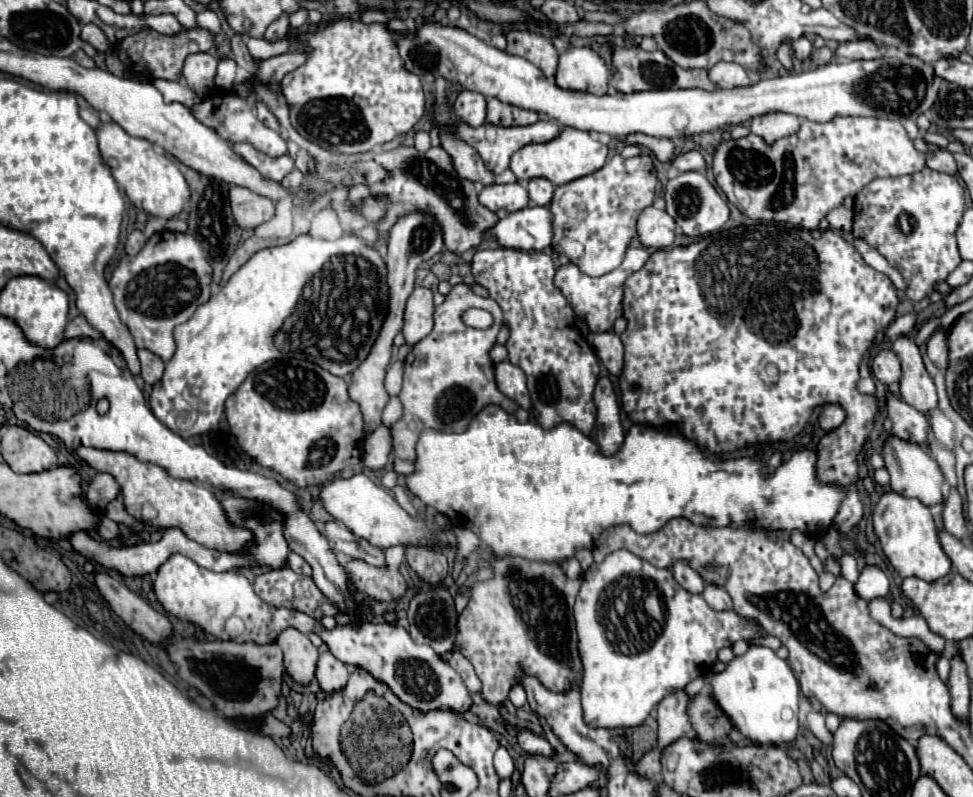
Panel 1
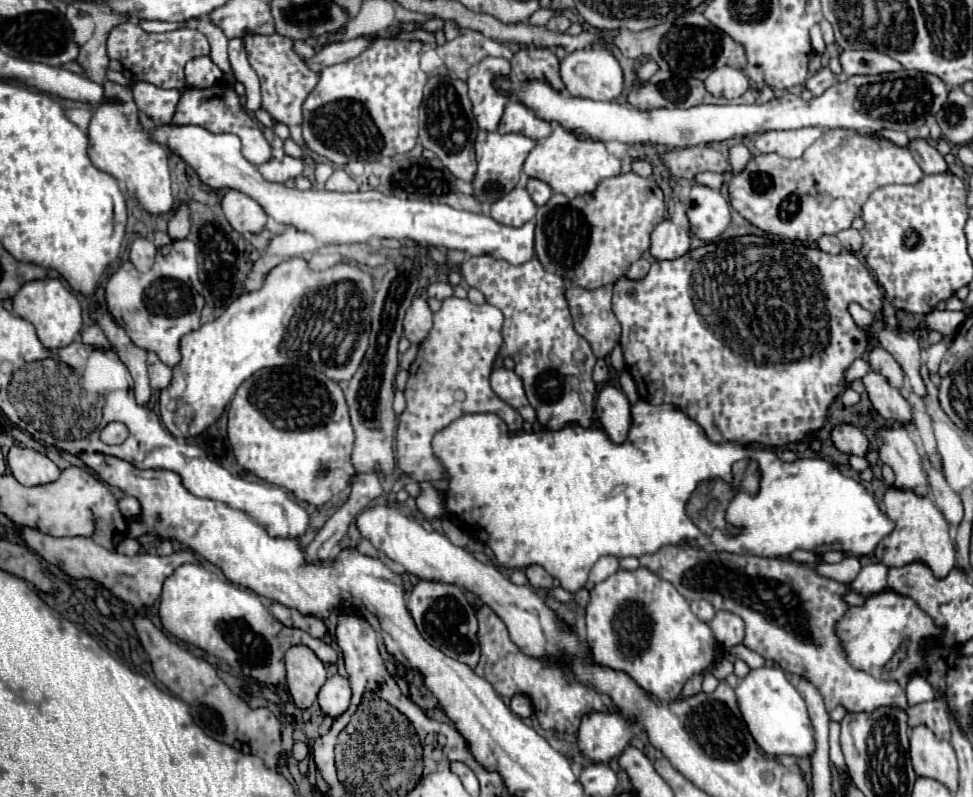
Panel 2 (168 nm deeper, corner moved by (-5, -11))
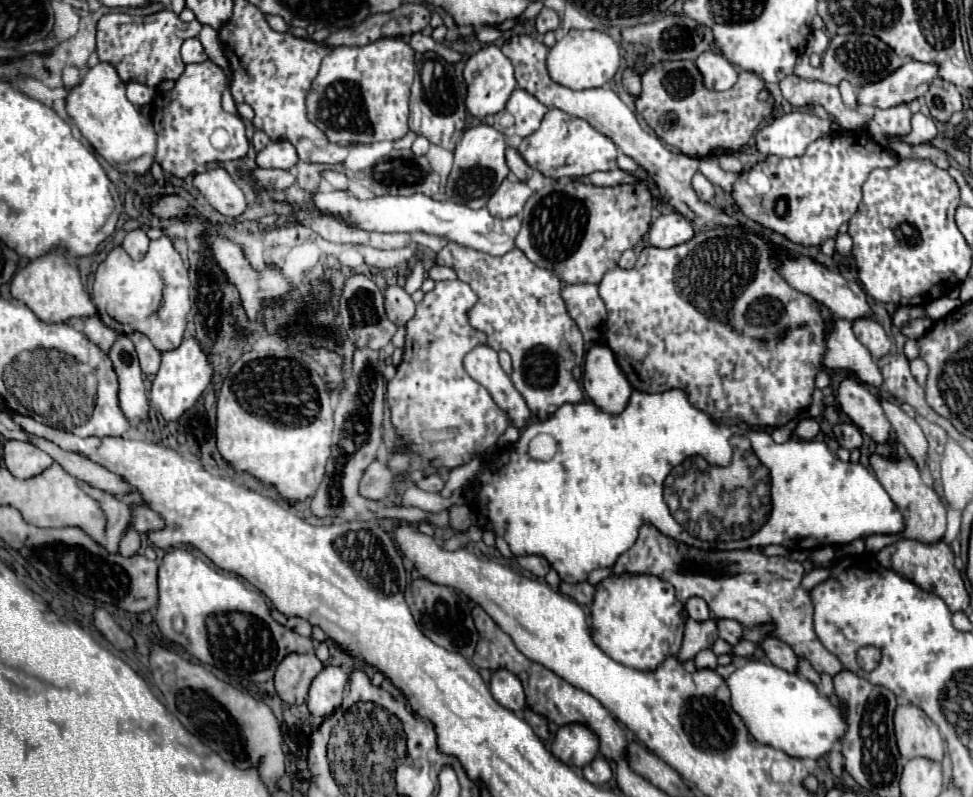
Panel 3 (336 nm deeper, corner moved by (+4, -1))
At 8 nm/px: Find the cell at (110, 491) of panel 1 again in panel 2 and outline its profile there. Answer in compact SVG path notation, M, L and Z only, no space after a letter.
M125 496L119 500L119 508L127 520L137 520L141 516L141 504L133 496Z

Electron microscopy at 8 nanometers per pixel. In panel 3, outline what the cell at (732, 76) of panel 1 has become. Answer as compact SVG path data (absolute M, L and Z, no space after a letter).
M716 52L700 54L700 58L696 60L696 66L708 90L728 90L736 84L738 70L722 54L716 54Z

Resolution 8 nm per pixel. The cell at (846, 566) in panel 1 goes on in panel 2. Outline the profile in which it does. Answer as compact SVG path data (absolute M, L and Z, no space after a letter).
M845 556L845 558L843 558L841 562L837 562L837 564L825 564L825 562L821 562L821 564L817 564L815 570L817 570L821 576L833 578L833 580L843 582L843 584L851 584L851 582L857 578L857 574L859 574L861 564L859 564L859 560L857 560L855 556Z

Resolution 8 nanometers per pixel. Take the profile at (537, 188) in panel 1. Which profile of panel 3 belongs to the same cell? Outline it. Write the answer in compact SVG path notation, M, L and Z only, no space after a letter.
M508 146L508 150L506 150L506 162L508 162L508 166L510 166L512 176L516 176L520 182L528 182L528 180L532 178L534 170L532 170L532 168L524 162L524 158L522 158L514 148L510 148L510 146Z

